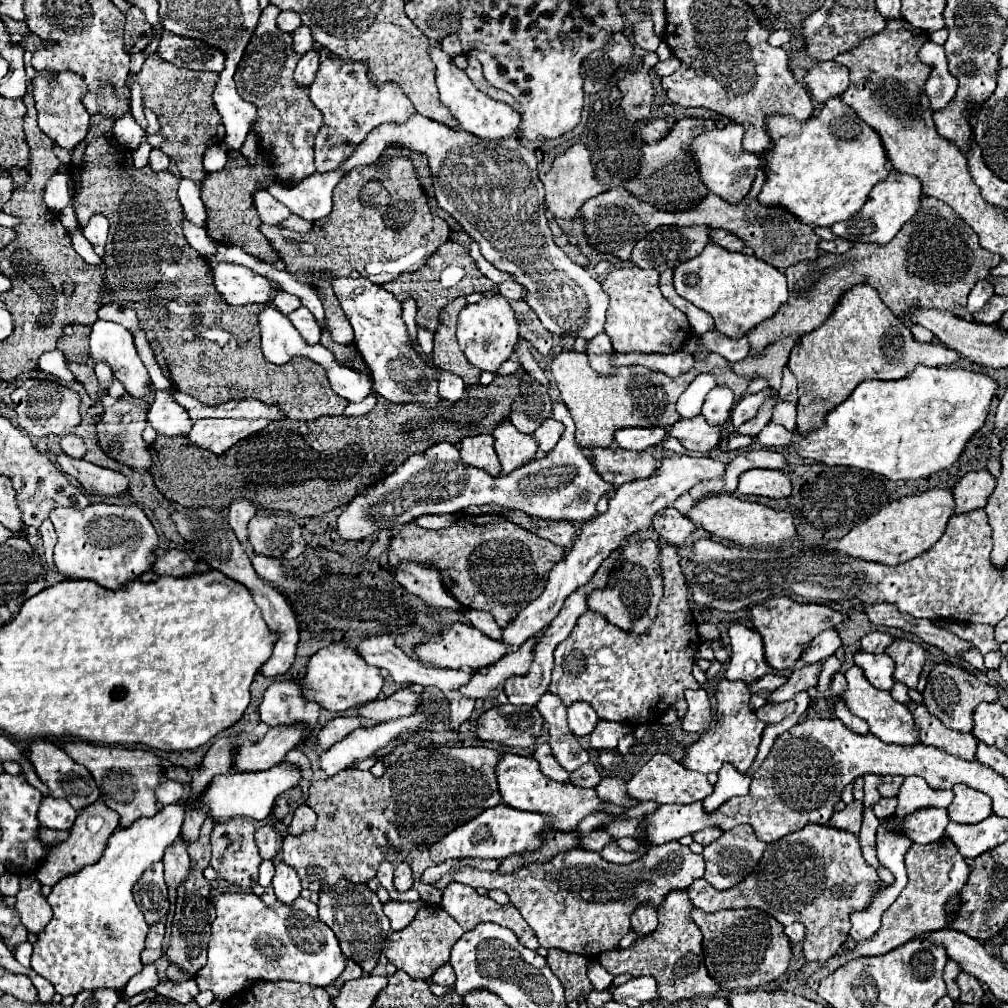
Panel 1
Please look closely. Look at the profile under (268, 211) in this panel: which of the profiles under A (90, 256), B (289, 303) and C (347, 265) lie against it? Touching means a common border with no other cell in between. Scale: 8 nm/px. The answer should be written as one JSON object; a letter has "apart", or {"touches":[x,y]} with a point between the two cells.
{"A":"apart","B":"apart","C":{"touches":[269,224]}}

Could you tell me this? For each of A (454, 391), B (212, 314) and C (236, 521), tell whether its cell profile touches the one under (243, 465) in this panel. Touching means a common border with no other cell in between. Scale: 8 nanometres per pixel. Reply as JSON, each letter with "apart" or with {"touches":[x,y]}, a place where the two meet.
{"A":{"touches":[458,399]},"B":{"touches":[312,419]},"C":{"touches":[247,499]}}

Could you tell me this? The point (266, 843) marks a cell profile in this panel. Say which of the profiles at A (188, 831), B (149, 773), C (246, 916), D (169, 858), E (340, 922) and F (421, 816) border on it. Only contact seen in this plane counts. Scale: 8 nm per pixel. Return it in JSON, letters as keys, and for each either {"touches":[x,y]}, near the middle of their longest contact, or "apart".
{"A":"apart","B":"apart","C":"apart","D":"apart","E":"apart","F":{"touches":[281,847]}}

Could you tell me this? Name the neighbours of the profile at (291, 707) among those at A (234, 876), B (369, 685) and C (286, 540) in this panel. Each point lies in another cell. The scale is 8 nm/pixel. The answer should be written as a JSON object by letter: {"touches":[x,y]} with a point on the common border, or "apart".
{"A":"apart","B":{"touches":[309,700]},"C":"apart"}

